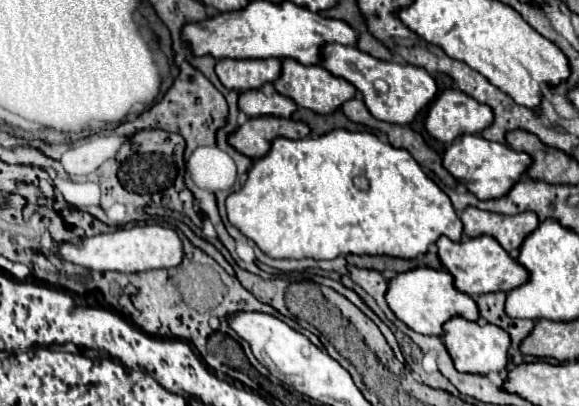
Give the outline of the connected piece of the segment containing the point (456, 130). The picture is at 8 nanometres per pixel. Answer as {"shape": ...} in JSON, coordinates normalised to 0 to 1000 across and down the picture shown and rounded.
{"shape":[[[765,222],[741,256],[734,320],[758,350],[779,355],[796,330],[827,330],[851,300],[845,261],[827,256],[796,222]]]}

